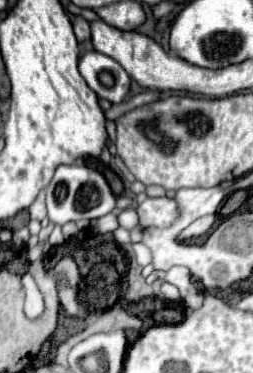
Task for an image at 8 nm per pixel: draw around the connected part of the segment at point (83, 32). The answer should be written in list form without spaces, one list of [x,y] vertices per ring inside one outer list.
[[[75,17],[72,24],[77,41],[79,41],[79,43],[83,43],[83,41],[89,41],[89,23],[87,23],[83,17]]]

